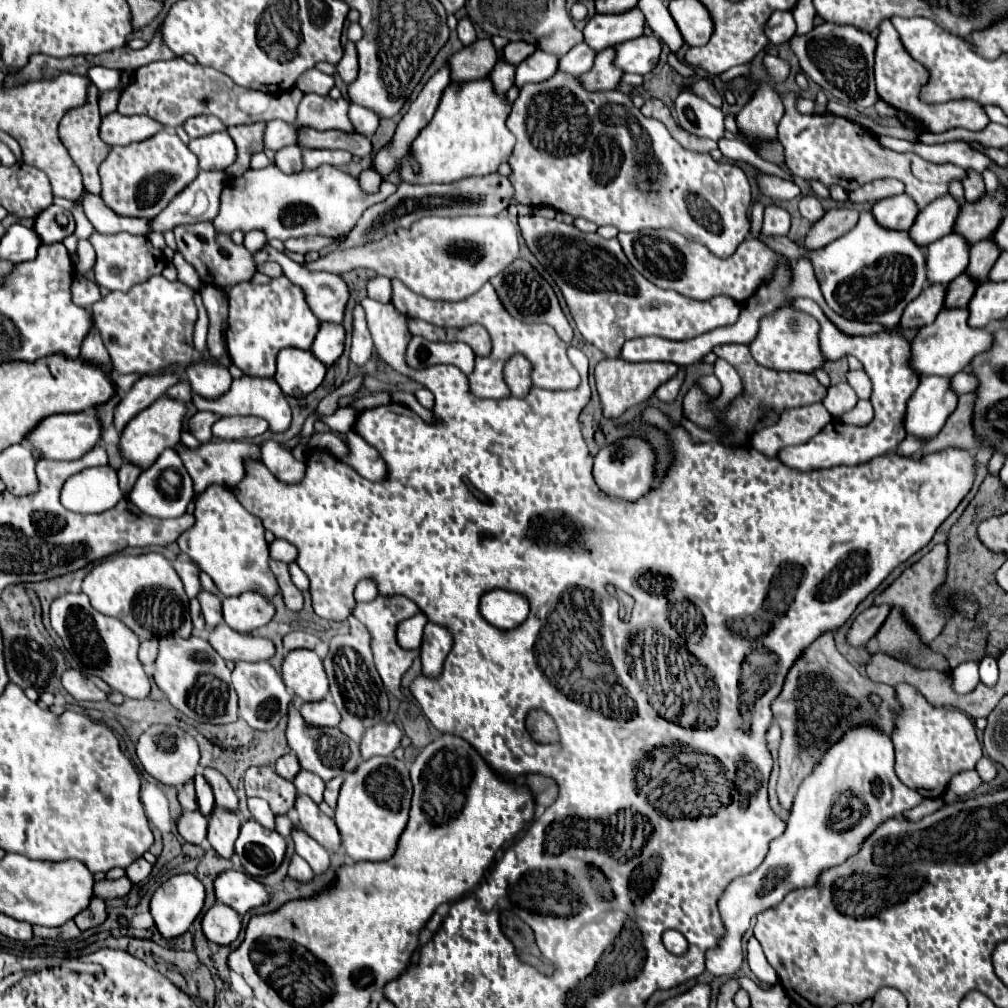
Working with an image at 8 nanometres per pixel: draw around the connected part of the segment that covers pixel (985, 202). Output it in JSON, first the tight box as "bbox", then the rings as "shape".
{"bbox":[953,187,1005,245],"shape":[[[999,187],[995,193],[987,193],[981,201],[973,205],[963,205],[961,213],[957,215],[953,231],[967,239],[969,245],[983,241],[997,229],[1001,219],[1001,205],[1005,201],[1005,189]]]}

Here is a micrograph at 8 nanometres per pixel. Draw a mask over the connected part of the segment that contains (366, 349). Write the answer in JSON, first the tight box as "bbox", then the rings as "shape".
{"bbox":[351,305,373,365],"shape":[[[355,305],[353,309],[353,345],[351,345],[351,361],[355,365],[365,365],[371,359],[373,353],[373,339],[367,329],[365,313],[361,305]]]}

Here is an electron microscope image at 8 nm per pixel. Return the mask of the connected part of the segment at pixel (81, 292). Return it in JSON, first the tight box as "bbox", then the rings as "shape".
{"bbox":[73,277,101,309],"shape":[[[77,277],[73,281],[73,301],[77,301],[77,305],[89,309],[99,299],[101,299],[101,291],[95,281],[89,281],[85,277]]]}

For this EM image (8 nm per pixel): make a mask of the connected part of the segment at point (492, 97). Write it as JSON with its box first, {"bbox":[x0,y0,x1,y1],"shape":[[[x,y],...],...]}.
{"bbox":[399,77,515,183],"shape":[[[489,77],[463,85],[451,83],[441,97],[441,103],[411,145],[411,155],[401,163],[399,177],[409,183],[453,183],[469,175],[485,175],[497,171],[513,151],[515,137],[505,127],[511,107],[505,95],[495,95]]]}

